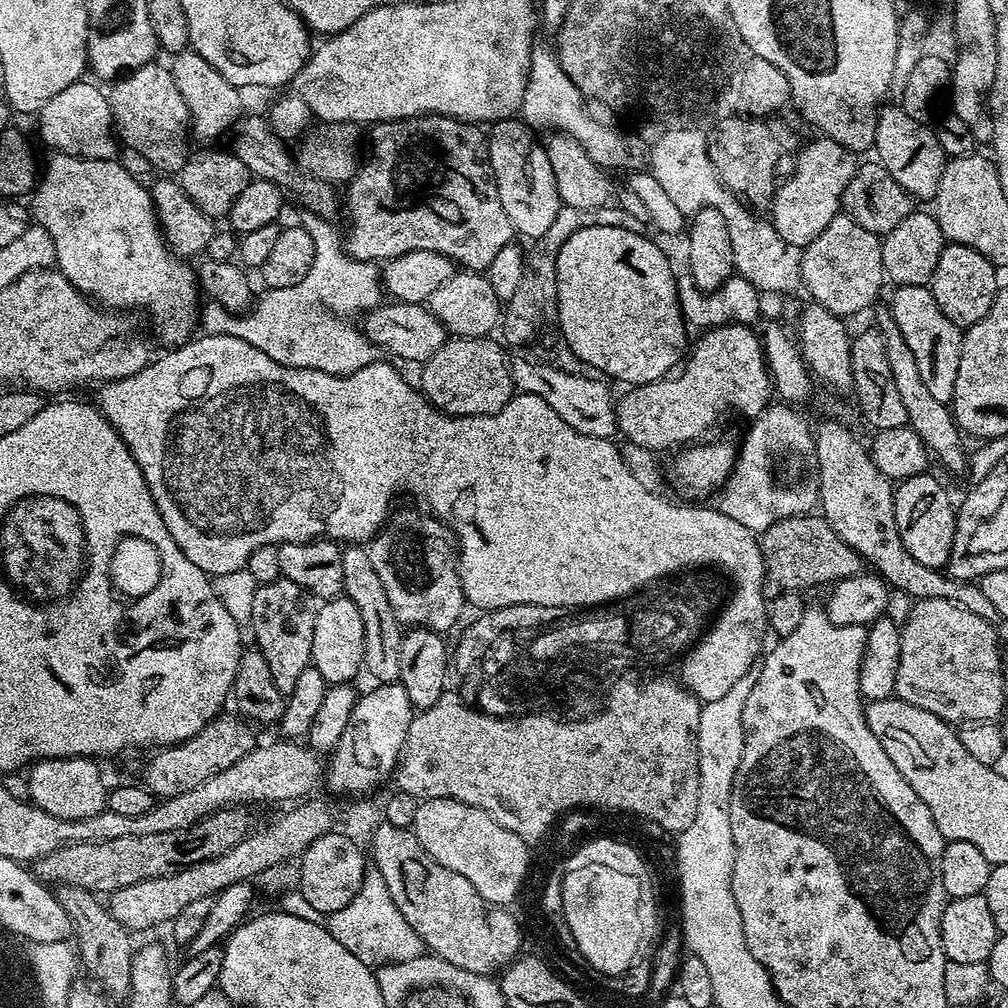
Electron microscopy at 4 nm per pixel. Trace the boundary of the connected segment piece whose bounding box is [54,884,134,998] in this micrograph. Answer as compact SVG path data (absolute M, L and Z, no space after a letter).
M61 884L55 889L54 893L58 902L65 908L66 914L72 920L74 948L78 953L78 960L83 970L85 968L97 980L95 983L109 997L127 997L128 993L132 991L130 970L132 969L132 954L134 951L134 943L132 944L131 940L133 937L130 935L129 929L123 928L113 918L111 912L102 903L101 897L95 892L87 892L78 886Z

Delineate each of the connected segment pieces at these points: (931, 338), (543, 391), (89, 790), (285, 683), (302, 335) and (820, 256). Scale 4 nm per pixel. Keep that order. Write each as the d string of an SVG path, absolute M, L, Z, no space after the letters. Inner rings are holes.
M900 286L892 296L890 311L898 330L902 330L902 338L906 338L906 346L914 353L918 361L918 370L922 373L922 382L930 389L930 394L938 398L938 402L951 405L954 394L954 378L958 378L958 362L960 361L961 329L956 327L942 310L938 310L938 302L934 302L931 287Z
M520 358L511 363L512 383L521 393L542 398L572 430L576 430L580 434L586 434L588 437L609 439L617 433L614 396L611 396L604 380L580 378L578 375L566 374L565 371L545 361L537 361L532 362Z
M68 757L66 759L35 761L26 774L28 779L28 800L54 818L66 818L67 820L94 818L99 812L105 811L110 791L109 785L104 785L104 776L97 764L99 763L91 757Z
M283 578L262 584L257 587L254 594L254 615L250 631L256 635L255 647L266 658L266 666L270 666L270 675L274 677L274 686L285 694L294 690L298 678L302 675L302 667L312 663L312 647L314 646L314 626L312 620L304 620L304 600L306 593L302 586ZM296 664L287 672L286 669Z
M305 211L299 227L314 238L314 262L310 274L293 288L270 288L254 307L243 314L233 314L220 304L208 302L198 320L209 336L233 336L250 342L274 362L291 368L313 368L335 376L349 376L381 359L382 349L372 343L359 327L343 320L336 312L367 313L381 303L381 269L375 263L349 256L342 236L325 217Z
M837 214L830 226L826 226L826 230L822 230L822 234L814 238L814 242L802 249L800 279L803 287L808 287L809 294L813 296L811 299L841 318L849 318L848 316L856 316L859 312L866 311L879 298L880 287L886 284L880 241L881 237L866 230L866 226L858 226L854 218Z

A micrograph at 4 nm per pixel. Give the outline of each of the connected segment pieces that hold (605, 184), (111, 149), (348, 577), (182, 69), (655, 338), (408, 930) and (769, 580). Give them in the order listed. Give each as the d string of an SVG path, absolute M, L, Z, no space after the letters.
M557 132L549 136L552 137L546 140L545 148L547 157L550 160L551 170L554 171L559 198L563 205L579 209L604 206L620 207L638 220L640 230L655 229L649 210L638 199L638 196L630 191L627 186L620 186L617 189L615 184L610 182L611 177L607 174L607 171L597 166L576 139Z
M84 83L66 86L66 90L54 94L54 98L40 108L40 136L56 152L81 156L87 160L113 159L118 152L118 136L114 131L108 96L100 93L94 85Z
M348 546L342 554L342 578L344 579L343 595L358 606L362 614L362 630L364 631L364 667L365 673L373 676L373 681L381 684L395 684L400 679L402 666L402 642L404 632L394 618L394 610L390 610L390 598L386 598L386 590L382 586L382 578L378 578L378 570L374 562L370 562L367 547Z
M191 50L177 52L171 57L170 71L174 78L174 86L178 86L178 94L182 94L182 102L186 102L186 110L190 117L190 132L200 142L216 142L219 136L224 136L239 125L245 115L244 100L241 89L235 88L206 58Z
M614 226L580 229L564 246L557 260L557 308L562 339L590 366L598 366L605 377L625 380L625 385L649 384L662 379L685 359L684 328L680 310L677 273L664 257L656 240Z
M375 866L365 871L362 886L351 902L342 910L327 915L326 927L354 958L371 968L390 963L401 964L423 955L426 950L423 940L392 902L388 886Z
M807 513L780 519L760 536L766 586L769 591L805 591L820 584L833 584L842 578L859 575L863 559L840 539L820 514Z

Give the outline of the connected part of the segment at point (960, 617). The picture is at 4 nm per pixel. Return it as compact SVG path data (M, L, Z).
M917 599L912 605L912 617L908 620L908 625L903 625L900 634L900 661L898 662L898 674L896 675L895 695L899 699L910 702L922 710L930 710L938 718L948 721L953 726L963 725L965 722L996 722L1004 712L1004 664L1000 661L1000 640L996 637L996 628L990 621L979 617L978 614L971 613L962 605L946 600L924 600Z

